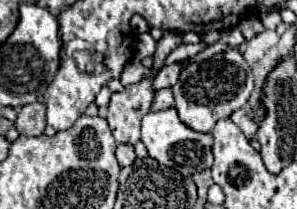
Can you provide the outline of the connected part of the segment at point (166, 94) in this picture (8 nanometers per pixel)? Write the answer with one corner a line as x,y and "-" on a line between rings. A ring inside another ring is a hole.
170,88
158,90
154,96
154,102
152,102
152,110
164,110
164,108
172,108
172,106
174,106
172,90

